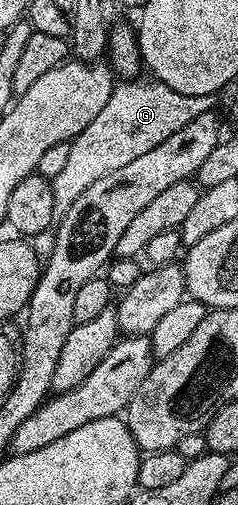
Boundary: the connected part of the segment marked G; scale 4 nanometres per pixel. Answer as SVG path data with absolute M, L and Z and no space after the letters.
M121 80L114 85L111 92L111 100L103 104L99 116L79 132L79 136L69 143L71 153L67 155L65 167L55 176L53 183L53 195L58 211L64 212L95 184L107 172L116 172L131 160L144 156L172 136L179 132L186 124L191 124L195 116L203 116L203 112L213 110L215 104L214 95L187 96L183 92L175 92L167 88L167 84L156 80L141 82L142 80Z

